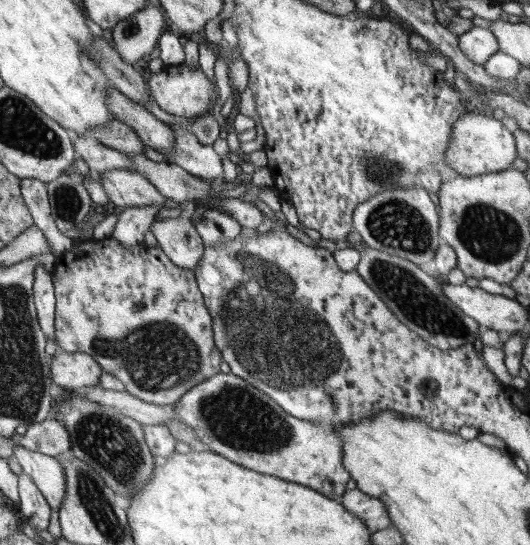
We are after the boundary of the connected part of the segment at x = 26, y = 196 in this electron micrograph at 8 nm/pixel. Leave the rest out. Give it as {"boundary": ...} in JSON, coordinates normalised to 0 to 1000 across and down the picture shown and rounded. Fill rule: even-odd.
{"boundary":[[[38,330],[38,345],[42,345],[42,367],[49,371],[49,382],[57,382],[57,396],[64,400],[64,415],[72,418],[75,429],[83,429],[98,470],[113,473],[117,462],[132,459],[136,440],[117,433],[117,426],[106,422],[102,404],[94,396],[94,371],[91,371],[91,349],[87,338],[75,330]]]}

